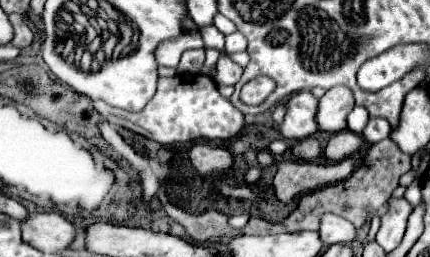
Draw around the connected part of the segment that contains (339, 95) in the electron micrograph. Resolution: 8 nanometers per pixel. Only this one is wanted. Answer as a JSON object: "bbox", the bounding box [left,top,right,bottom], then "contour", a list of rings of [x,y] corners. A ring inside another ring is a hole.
{"bbox":[317,87,353,131],"contour":[[[333,87],[321,97],[321,109],[317,111],[317,123],[321,131],[343,131],[347,129],[347,115],[353,111],[353,93],[345,87]]]}

